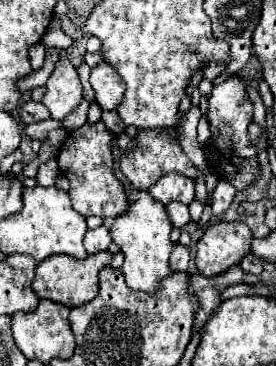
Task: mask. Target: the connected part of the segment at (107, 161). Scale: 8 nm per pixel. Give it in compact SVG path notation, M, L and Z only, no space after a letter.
M104 122L84 124L82 128L68 132L68 138L60 146L58 152L58 166L62 174L70 180L70 198L76 212L84 218L88 216L102 216L102 218L116 218L126 212L128 198L124 192L122 182L114 174L114 156L112 156L112 132L104 126Z

